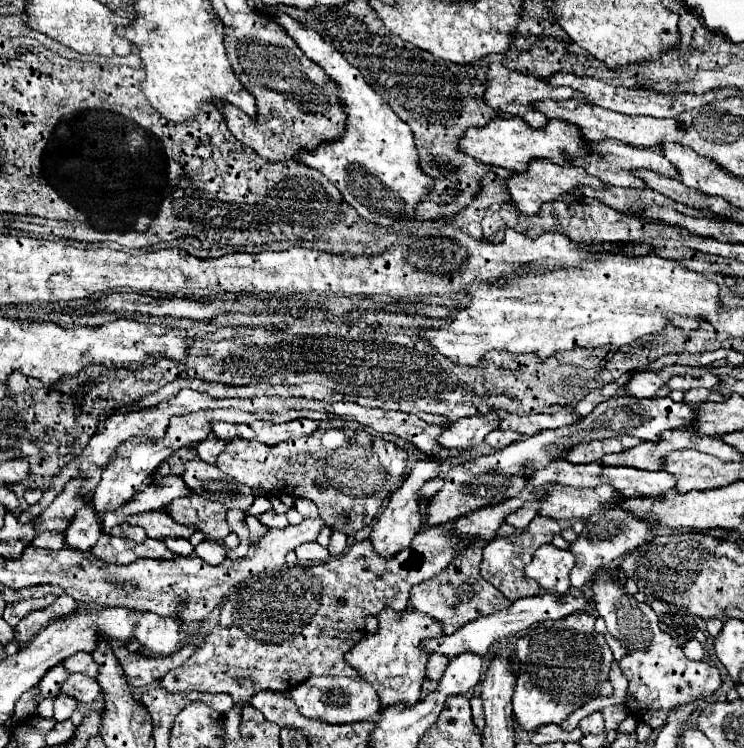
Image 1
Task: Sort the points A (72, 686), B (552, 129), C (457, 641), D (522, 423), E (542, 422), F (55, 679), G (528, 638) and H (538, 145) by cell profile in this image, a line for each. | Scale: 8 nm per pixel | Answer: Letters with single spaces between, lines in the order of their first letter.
A
B H
C
D E
F
G

